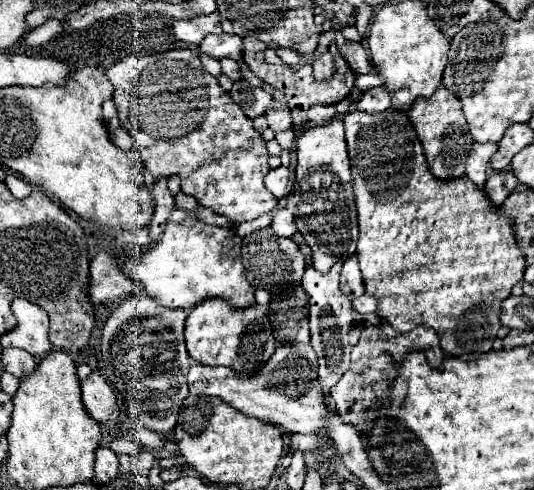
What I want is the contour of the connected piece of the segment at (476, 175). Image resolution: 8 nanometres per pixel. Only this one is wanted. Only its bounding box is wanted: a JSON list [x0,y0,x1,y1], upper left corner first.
[466,144,498,186]

